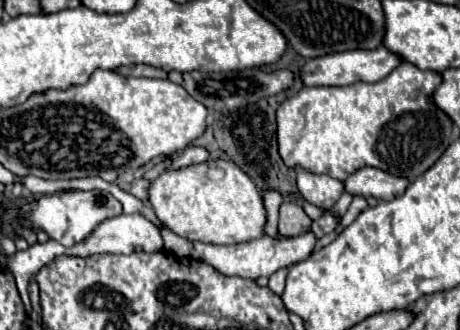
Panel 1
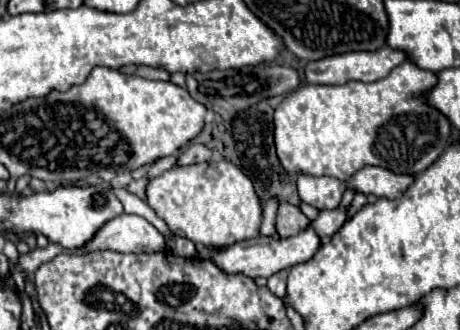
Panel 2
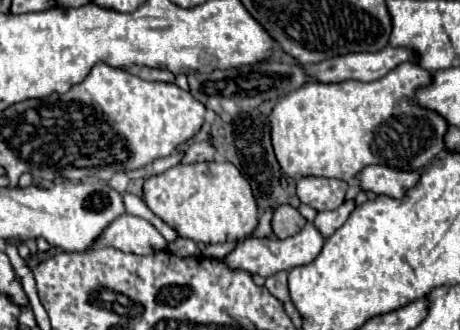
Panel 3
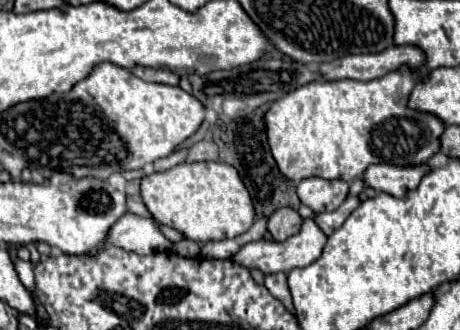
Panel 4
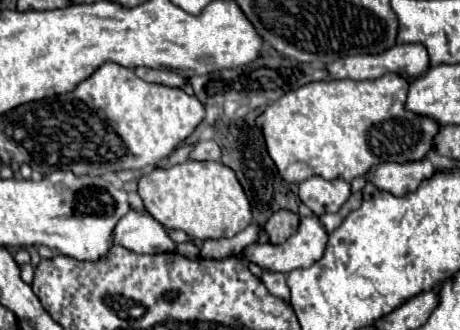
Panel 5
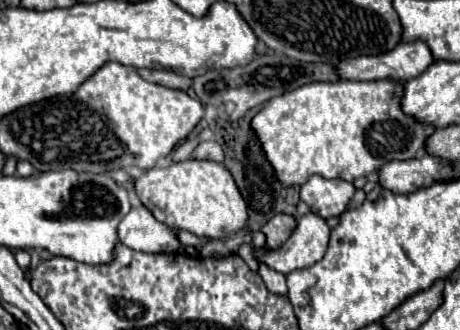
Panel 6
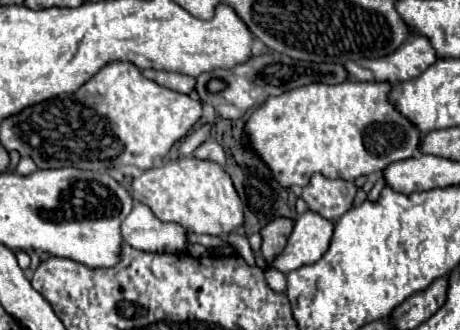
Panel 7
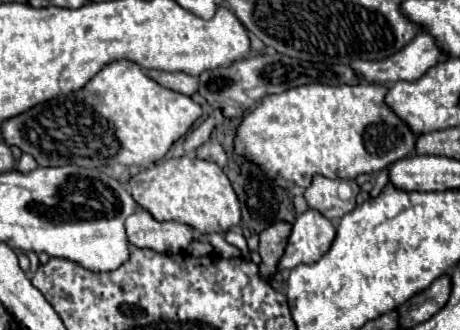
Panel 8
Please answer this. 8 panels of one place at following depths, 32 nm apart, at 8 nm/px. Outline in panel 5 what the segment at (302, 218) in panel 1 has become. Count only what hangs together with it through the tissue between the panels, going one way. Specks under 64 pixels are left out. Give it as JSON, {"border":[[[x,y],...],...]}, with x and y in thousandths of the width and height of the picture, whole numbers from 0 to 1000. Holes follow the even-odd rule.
{"border":[[[600,642],[600,655],[591,655],[578,673],[574,703],[583,709],[587,739],[604,745],[604,739],[622,733],[635,715],[635,703],[643,703],[648,679],[652,679],[652,661],[643,648],[635,648],[635,642]]]}

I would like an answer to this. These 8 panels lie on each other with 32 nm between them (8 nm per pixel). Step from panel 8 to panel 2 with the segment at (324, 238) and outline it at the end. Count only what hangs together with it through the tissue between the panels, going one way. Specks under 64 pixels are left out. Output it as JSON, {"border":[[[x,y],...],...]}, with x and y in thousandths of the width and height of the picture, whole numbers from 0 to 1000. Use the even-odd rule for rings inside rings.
{"border":[[[674,679],[665,697],[657,697],[643,715],[630,715],[630,721],[561,715],[561,721],[530,727],[530,733],[513,733],[500,752],[491,752],[487,764],[470,764],[470,758],[443,745],[443,739],[426,739],[426,752],[430,752],[430,776],[435,782],[452,782],[465,800],[478,800],[478,812],[487,812],[496,830],[526,824],[526,830],[535,830],[543,842],[557,842],[557,836],[587,842],[591,830],[600,830],[609,818],[622,818],[622,812],[635,812],[643,800],[670,794],[696,752],[696,715],[683,703],[683,691]]]}

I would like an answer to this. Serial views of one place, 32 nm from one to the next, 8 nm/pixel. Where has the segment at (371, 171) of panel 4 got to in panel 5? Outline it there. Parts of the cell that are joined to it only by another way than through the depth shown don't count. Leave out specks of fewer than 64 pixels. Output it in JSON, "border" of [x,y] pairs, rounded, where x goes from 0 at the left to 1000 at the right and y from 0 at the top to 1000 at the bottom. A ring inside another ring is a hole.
{"border":[[[930,485],[904,491],[843,491],[826,509],[809,509],[804,533],[817,570],[843,576],[857,594],[878,594],[878,582],[900,582],[917,545],[930,545],[948,527],[948,503]]]}

